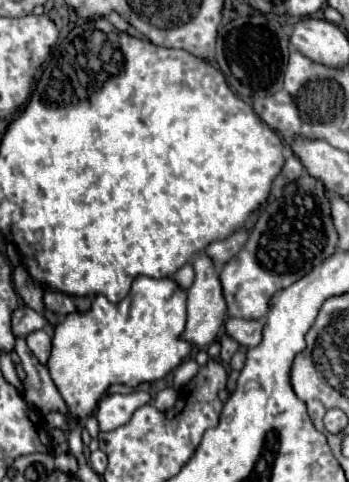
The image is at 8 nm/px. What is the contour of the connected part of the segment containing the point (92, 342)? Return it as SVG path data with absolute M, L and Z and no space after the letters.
M137 277L127 297L117 305L109 303L107 297L97 295L89 311L77 311L65 315L65 319L55 327L53 333L53 351L47 361L47 369L51 373L53 383L61 391L61 397L67 401L69 413L75 417L75 421L89 417L95 411L99 399L111 385L121 383L135 387L143 381L153 383L165 377L169 371L173 371L191 353L193 347L189 343L183 343L183 339L179 339L185 327L183 295L187 295L185 289L181 289L173 279Z

